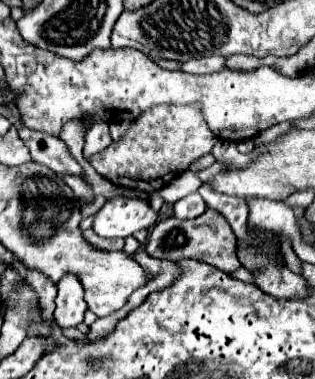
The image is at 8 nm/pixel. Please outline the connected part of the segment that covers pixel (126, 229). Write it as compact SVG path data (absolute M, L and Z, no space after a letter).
M112 198L98 212L92 228L102 238L126 238L142 228L152 228L160 214L138 198Z

